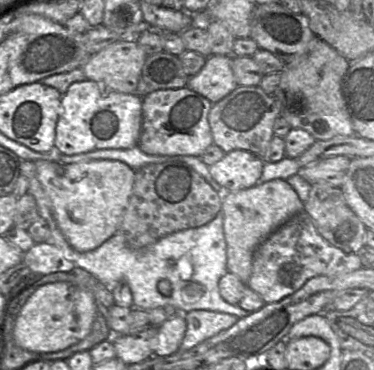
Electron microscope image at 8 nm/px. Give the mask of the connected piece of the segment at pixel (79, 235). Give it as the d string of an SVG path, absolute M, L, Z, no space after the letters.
M36 160L34 163L57 226L75 250L94 250L117 233L135 182L131 167L115 160L72 164Z

